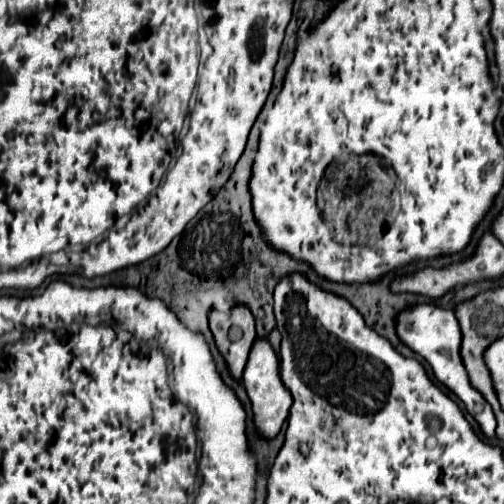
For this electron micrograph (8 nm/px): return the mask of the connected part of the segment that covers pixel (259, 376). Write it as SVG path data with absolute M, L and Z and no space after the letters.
M264 338L256 340L256 344L250 350L250 358L248 358L248 364L244 370L244 388L246 388L246 394L252 404L252 414L254 414L252 422L256 426L258 436L266 438L266 440L276 438L284 420L288 418L288 410L292 406L292 396L280 380L276 352L274 352L274 348L270 348L270 342L266 342Z

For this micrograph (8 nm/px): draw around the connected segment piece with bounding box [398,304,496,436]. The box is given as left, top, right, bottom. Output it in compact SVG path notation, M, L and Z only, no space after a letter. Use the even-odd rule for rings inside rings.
M418 304L398 316L398 336L408 348L412 348L416 354L420 354L432 366L436 380L442 382L444 386L448 386L466 404L466 410L476 418L476 422L480 424L480 430L486 436L494 436L494 430L496 430L494 412L492 412L490 404L482 398L482 394L478 394L476 388L470 386L466 368L460 358L462 332L460 332L460 324L456 320L454 312L448 308L442 308L442 306L434 306L434 304Z

